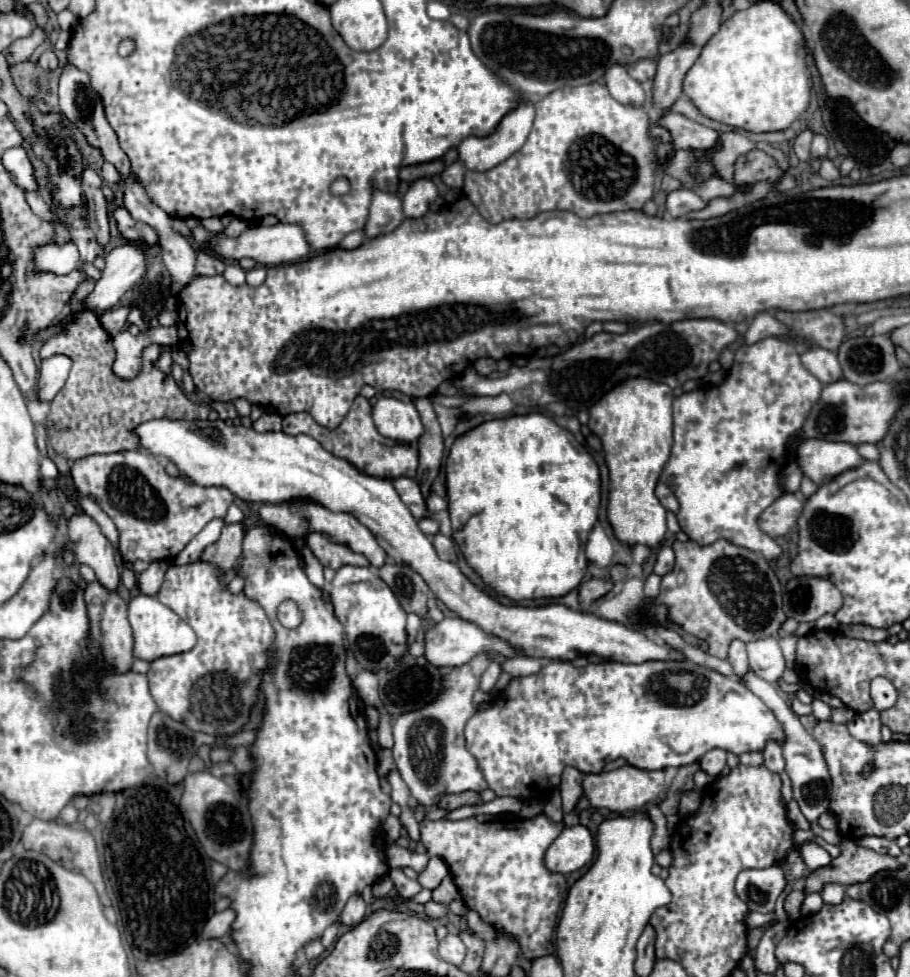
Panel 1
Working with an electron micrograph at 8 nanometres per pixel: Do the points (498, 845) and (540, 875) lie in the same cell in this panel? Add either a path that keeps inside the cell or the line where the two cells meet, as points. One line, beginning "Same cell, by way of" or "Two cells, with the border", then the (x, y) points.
Same cell, by way of (534, 852)

